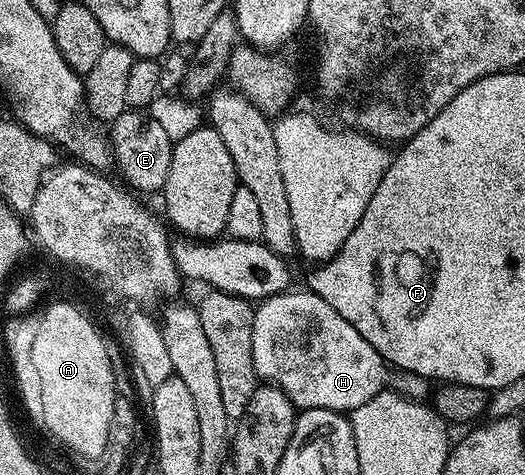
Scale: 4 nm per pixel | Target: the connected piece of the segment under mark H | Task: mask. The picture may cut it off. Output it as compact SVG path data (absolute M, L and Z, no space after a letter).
M309 289L282 291L270 299L261 300L254 307L252 365L255 376L263 384L280 388L298 409L315 407L351 413L387 388L417 401L425 400L432 391L431 380L419 375L394 373L390 379L390 364L372 349L372 345L368 345L368 341L364 341L364 337L360 337L360 333L356 333L356 329L352 329L352 325L348 325L348 321L344 321L344 317L340 317L340 313L336 313L336 309L332 309L332 305L328 305L328 301Z

